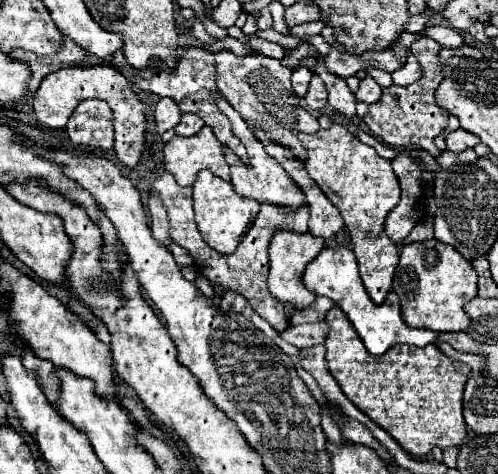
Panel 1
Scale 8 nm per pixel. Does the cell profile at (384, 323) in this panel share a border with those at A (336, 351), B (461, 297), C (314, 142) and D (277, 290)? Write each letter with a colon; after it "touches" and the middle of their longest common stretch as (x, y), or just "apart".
A: touches (364, 344)
B: touches (403, 318)
C: touches (362, 281)
D: touches (304, 269)

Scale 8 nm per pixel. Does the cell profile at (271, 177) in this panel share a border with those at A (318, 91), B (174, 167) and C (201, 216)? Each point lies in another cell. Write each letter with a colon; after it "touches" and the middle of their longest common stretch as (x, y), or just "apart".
A: apart
B: touches (226, 162)
C: touches (241, 194)

